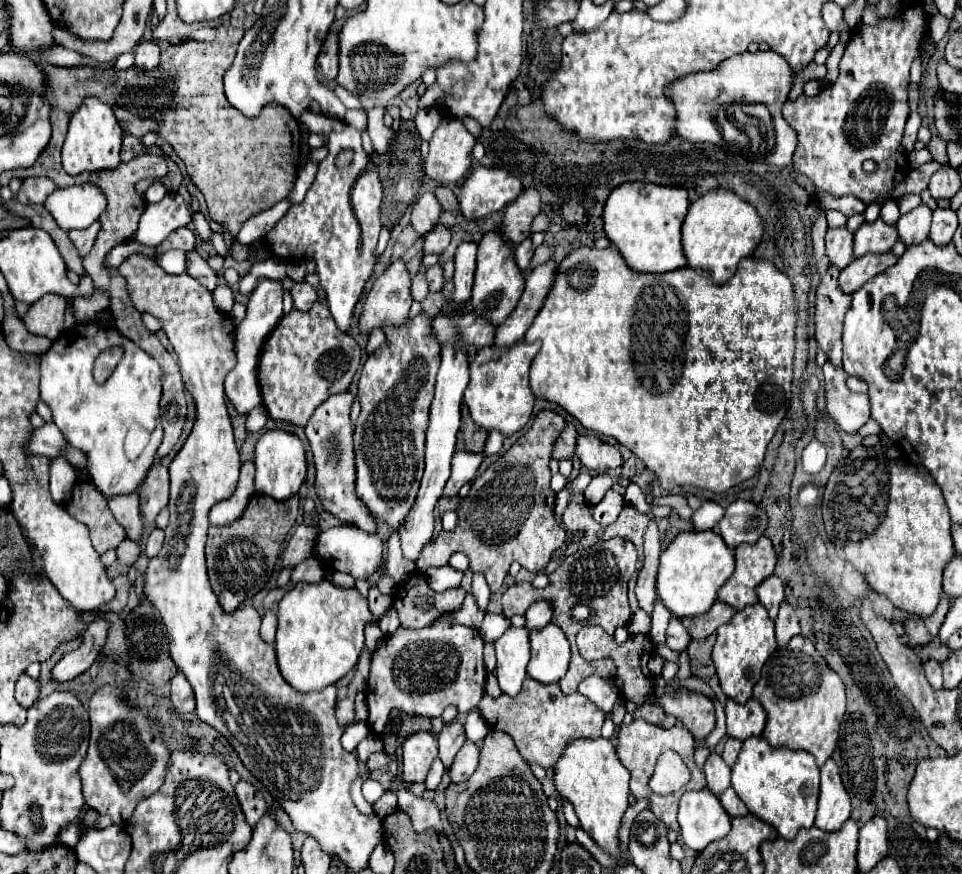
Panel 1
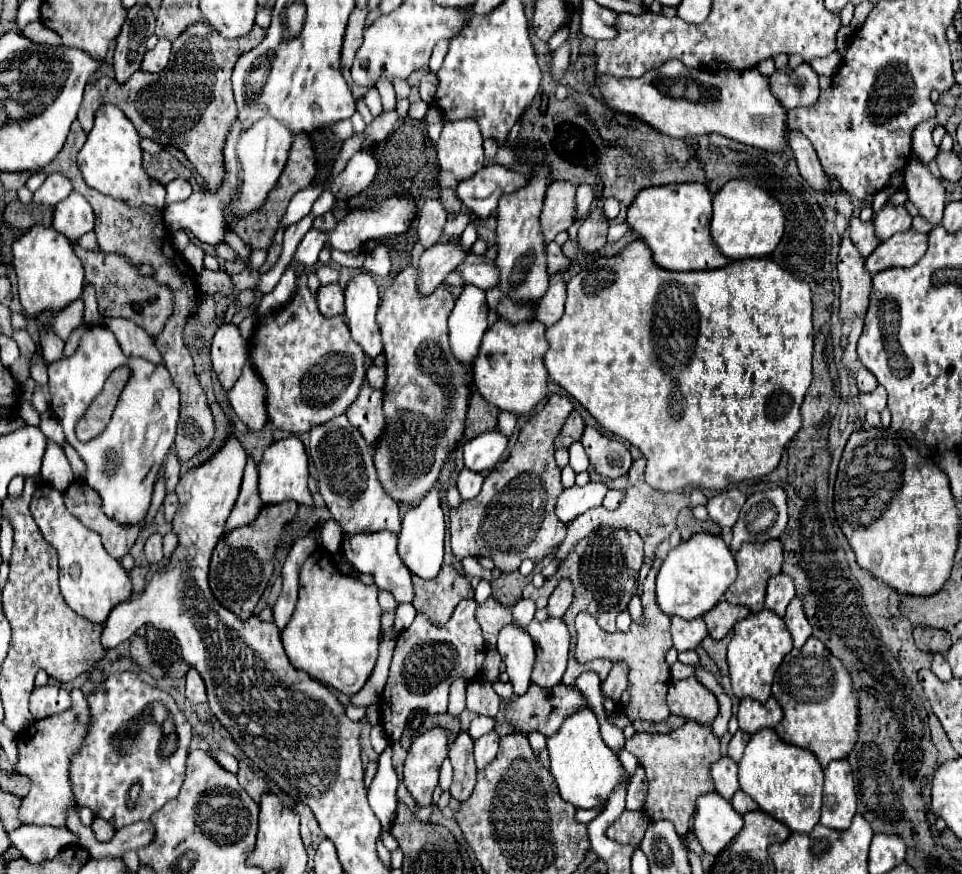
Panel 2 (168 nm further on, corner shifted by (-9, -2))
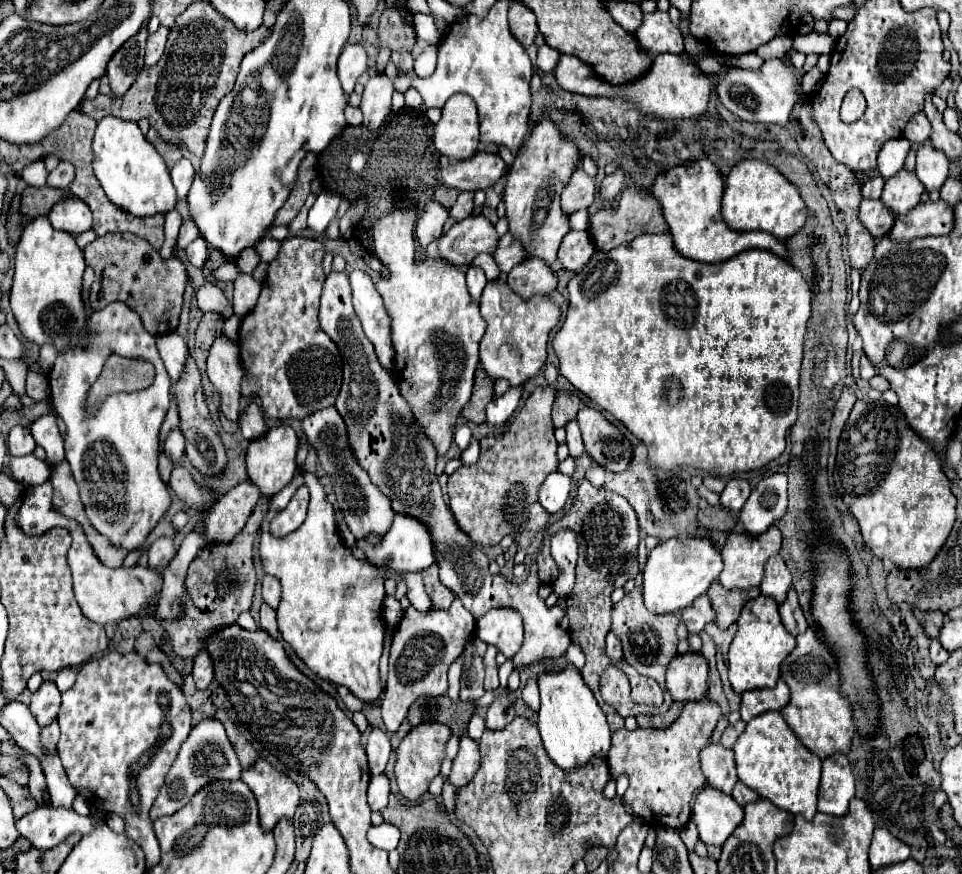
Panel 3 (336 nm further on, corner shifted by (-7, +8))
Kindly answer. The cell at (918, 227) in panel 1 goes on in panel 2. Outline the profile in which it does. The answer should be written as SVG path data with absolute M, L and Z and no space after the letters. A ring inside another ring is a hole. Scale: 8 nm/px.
M910 157L906 165L904 185L908 187L910 201L920 209L920 217L938 225L944 211L944 183L936 179L920 159Z

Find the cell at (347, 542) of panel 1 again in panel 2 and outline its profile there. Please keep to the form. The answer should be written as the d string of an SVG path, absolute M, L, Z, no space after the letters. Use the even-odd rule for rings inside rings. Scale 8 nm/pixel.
M366 533L366 535L346 535L342 543L342 555L354 565L358 573L368 573L374 577L374 583L378 589L390 591L398 603L412 603L414 601L414 587L412 587L412 575L402 565L398 553L396 553L398 537L396 533Z

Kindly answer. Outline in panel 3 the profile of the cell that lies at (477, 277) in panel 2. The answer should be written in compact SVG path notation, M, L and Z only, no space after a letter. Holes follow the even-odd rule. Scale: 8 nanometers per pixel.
M512 235L500 237L490 255L492 255L494 263L498 265L500 273L510 273L514 265L524 261L524 251L520 251L520 243L516 243L516 239L512 239Z

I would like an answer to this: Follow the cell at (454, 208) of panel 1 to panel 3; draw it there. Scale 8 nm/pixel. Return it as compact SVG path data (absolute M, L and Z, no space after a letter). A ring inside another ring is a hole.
M440 185L436 189L436 193L434 193L434 199L438 203L442 203L446 209L450 209L456 203L456 197L458 197L458 191L456 189L450 189L450 187L444 187L444 185Z

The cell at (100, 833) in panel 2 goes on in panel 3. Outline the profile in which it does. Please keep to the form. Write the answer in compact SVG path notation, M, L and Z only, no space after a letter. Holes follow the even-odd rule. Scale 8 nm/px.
M36 807L32 813L16 821L16 829L26 837L36 849L48 851L62 843L70 833L90 833L94 817L80 817L72 809L54 809L54 807Z

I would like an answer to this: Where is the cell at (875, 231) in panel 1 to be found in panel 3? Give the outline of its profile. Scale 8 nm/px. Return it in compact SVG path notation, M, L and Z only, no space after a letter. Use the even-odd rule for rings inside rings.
M902 169L898 175L894 175L892 179L886 181L880 201L886 205L886 209L892 215L900 217L900 215L906 215L908 211L912 211L912 207L916 207L920 203L922 191L924 191L924 187L920 187L920 181L916 179L916 175L912 171Z

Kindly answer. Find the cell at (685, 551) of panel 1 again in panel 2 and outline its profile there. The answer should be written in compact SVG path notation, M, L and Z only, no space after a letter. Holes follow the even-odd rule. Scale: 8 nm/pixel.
M696 533L672 549L656 575L656 603L662 613L682 619L696 619L710 611L736 579L736 561L722 537Z

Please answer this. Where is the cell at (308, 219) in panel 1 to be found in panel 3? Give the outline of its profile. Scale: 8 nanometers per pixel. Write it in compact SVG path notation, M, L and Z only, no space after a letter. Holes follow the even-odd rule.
M364 271L350 273L354 311L362 323L366 337L372 341L378 361L382 367L392 369L392 341L390 341L390 319L384 309L382 297L378 295L372 279Z

